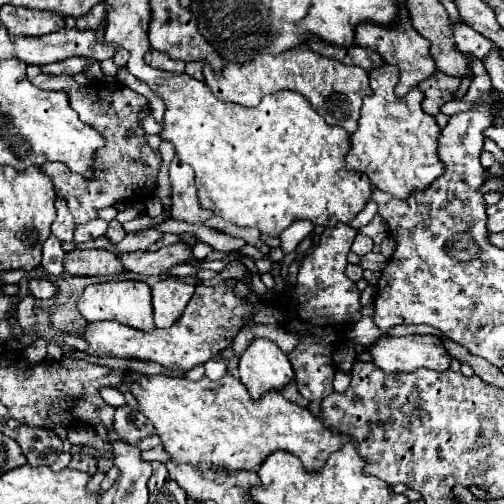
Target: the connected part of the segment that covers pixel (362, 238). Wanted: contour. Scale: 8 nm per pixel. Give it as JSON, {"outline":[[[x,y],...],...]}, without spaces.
{"outline":[[[357,233],[355,241],[353,241],[353,247],[351,247],[351,251],[353,251],[353,253],[357,253],[359,257],[363,257],[363,255],[367,255],[371,249],[373,249],[373,241],[371,241],[371,237]]]}

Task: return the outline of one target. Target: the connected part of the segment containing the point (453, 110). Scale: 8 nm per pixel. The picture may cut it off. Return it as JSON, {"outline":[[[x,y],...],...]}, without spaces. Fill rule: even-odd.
{"outline":[[[453,99],[452,101],[447,102],[443,107],[441,107],[440,111],[448,116],[453,116],[460,112],[465,112],[471,109],[473,106],[473,102],[464,102]]]}

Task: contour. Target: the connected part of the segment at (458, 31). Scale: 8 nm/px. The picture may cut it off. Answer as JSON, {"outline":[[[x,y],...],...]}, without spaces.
{"outline":[[[465,23],[453,25],[453,33],[457,39],[457,47],[461,53],[471,53],[479,59],[485,59],[489,55],[489,51],[495,47],[493,41],[489,41],[487,37],[483,37],[481,33],[477,33],[475,29],[471,29]]]}

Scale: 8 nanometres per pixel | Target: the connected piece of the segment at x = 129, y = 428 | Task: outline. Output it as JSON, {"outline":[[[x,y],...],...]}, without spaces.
{"outline":[[[127,405],[117,407],[115,411],[115,431],[121,435],[121,439],[139,447],[141,451],[153,449],[161,443],[153,423],[149,423],[149,419],[145,419],[141,411]]]}

